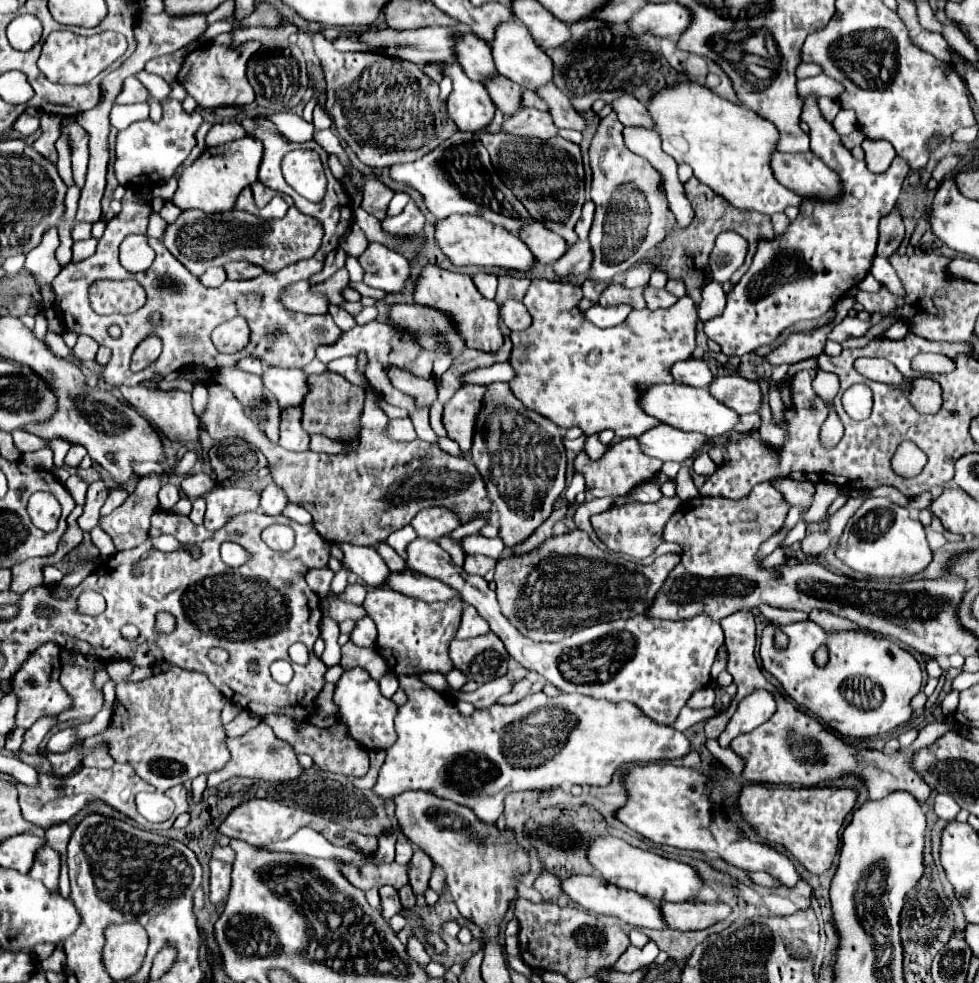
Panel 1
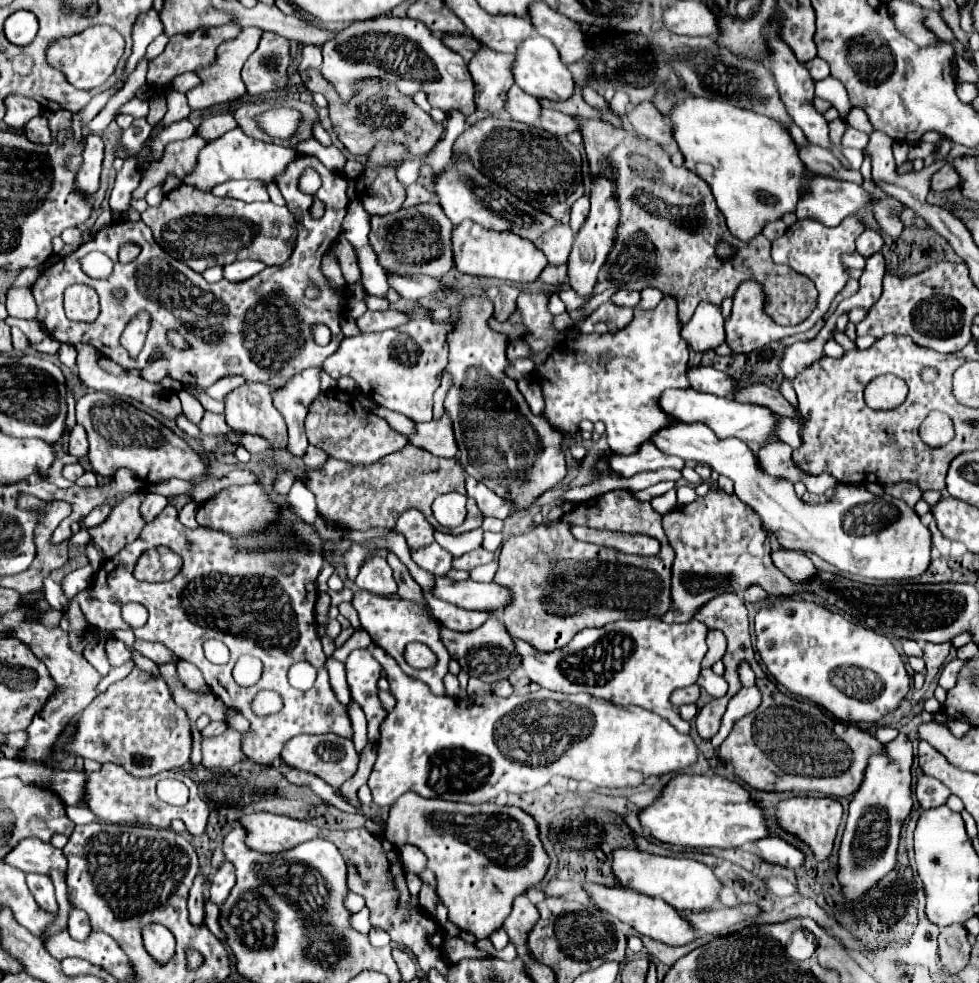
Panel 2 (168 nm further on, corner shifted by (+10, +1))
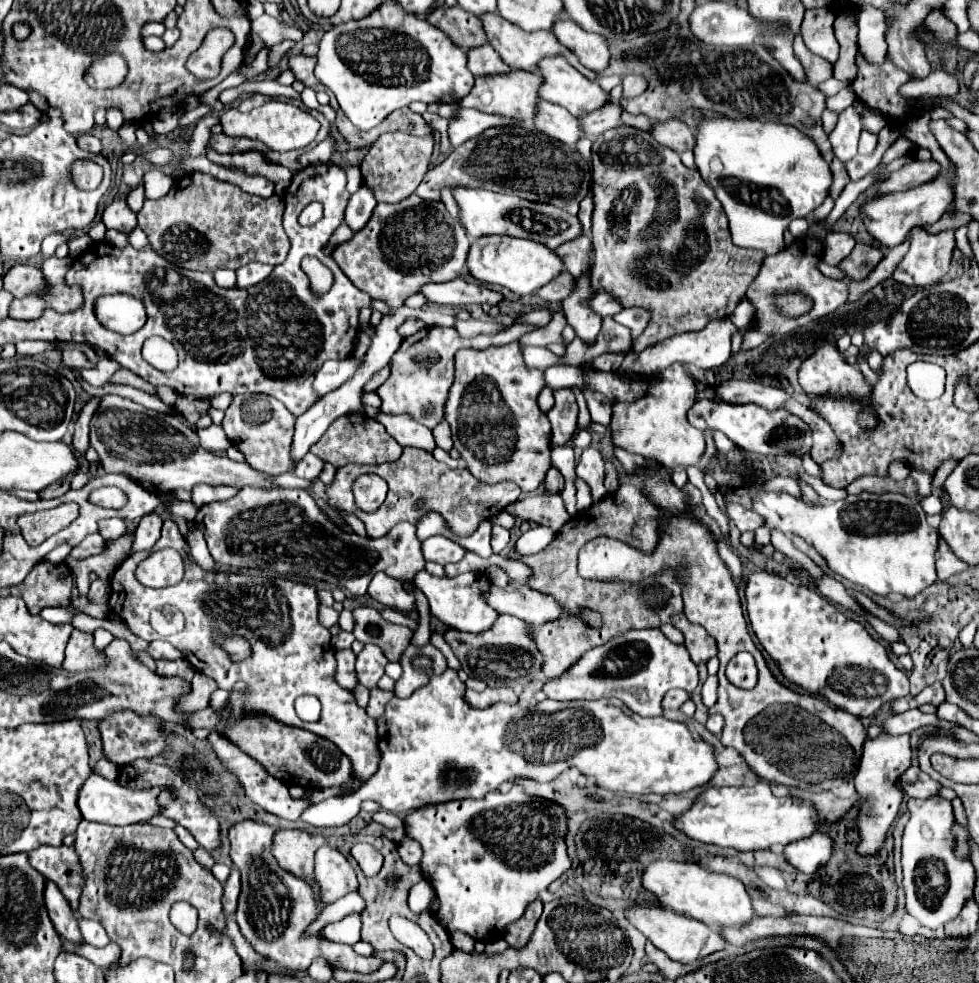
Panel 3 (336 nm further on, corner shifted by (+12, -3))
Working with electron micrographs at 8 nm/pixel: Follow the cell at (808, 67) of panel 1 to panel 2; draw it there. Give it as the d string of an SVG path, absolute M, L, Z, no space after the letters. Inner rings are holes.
M813 58L813 60L809 60L805 66L811 70L811 76L813 76L815 80L823 80L823 78L827 78L827 76L831 74L829 64L827 64L825 60L821 60L821 58Z

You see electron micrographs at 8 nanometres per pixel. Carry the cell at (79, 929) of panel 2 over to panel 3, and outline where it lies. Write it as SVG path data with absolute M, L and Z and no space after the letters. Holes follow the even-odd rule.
M77 916L77 920L79 920L79 930L83 934L83 942L85 944L91 944L95 948L101 948L101 946L105 946L109 942L109 938L107 938L103 926L99 926L99 922L85 920L81 916Z

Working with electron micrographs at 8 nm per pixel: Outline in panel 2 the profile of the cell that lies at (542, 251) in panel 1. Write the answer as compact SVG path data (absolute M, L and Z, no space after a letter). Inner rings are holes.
M561 224L549 230L547 234L541 234L541 238L535 244L539 250L545 252L545 256L549 258L549 264L567 264L573 238L575 238L575 232L571 230L571 226Z

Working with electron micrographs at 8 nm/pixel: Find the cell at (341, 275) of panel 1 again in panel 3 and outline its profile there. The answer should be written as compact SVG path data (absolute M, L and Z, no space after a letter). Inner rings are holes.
M413 194L411 198L397 202L395 206L377 204L367 226L361 232L353 234L349 242L339 244L333 250L333 260L339 264L345 276L371 298L379 298L389 306L403 306L403 302L413 296L419 286L427 282L449 282L455 280L455 276L461 276L461 272L465 270L469 246L471 240L467 238L463 226L459 226L459 222L449 216L445 206L425 206L425 202Z

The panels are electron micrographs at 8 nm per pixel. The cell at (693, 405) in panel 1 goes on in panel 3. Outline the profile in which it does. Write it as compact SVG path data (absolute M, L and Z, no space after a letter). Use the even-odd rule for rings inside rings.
M697 400L693 408L687 412L689 424L699 430L719 430L731 442L735 442L745 452L753 452L757 456L783 456L783 454L809 454L811 450L811 434L803 420L789 414L787 410L767 410L757 404L727 404L717 400Z

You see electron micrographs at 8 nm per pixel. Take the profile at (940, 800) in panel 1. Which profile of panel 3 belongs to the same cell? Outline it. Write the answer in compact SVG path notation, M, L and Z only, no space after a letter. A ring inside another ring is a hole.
M911 766L903 778L901 778L901 788L903 792L909 796L909 798L933 798L939 794L941 790L941 784L935 782L931 776L927 776L925 772L919 770L919 766Z

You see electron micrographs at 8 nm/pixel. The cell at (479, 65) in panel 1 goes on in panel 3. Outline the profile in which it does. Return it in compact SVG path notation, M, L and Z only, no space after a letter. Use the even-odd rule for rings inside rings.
M513 70L507 74L493 74L493 76L477 76L471 94L461 102L461 106L475 108L485 114L507 116L513 120L527 120L527 106L529 106L529 120L531 120L533 110L535 110L535 102L539 100L539 96L537 96L539 82L541 82L539 74L523 72L523 70Z

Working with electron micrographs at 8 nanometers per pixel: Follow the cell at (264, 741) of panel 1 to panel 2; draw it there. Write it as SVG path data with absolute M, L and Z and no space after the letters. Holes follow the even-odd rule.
M225 730L221 736L203 738L203 764L205 768L231 768L245 760L241 752L241 732Z

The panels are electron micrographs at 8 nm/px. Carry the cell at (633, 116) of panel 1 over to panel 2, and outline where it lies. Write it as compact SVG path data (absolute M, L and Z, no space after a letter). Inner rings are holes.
M641 102L633 108L633 112L629 112L627 118L631 122L631 128L637 130L641 138L653 140L663 146L673 144L671 122L651 102Z

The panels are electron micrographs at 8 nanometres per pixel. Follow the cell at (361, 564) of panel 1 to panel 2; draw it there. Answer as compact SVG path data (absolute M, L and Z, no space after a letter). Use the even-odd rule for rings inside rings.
M373 556L373 558L365 560L355 584L361 590L367 590L367 592L373 592L379 596L397 594L397 582L391 574L387 558L383 558L383 556Z

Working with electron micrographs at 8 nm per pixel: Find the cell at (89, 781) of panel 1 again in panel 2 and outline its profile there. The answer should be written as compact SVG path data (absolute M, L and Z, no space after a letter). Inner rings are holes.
M103 764L99 772L89 774L87 780L87 796L85 802L89 806L89 810L93 810L101 820L105 822L117 822L117 824L139 824L139 826L155 826L155 828L169 828L171 820L183 820L183 824L187 826L187 830L193 836L201 836L205 832L207 826L207 818L209 818L209 806L205 800L199 798L197 794L197 784L185 776L179 774L175 770L167 770L165 774L157 774L157 778L133 778L127 770L121 770L121 766L117 764ZM161 778L179 778L183 780L189 790L189 802L187 806L169 806L165 802L161 802L155 794L155 784Z

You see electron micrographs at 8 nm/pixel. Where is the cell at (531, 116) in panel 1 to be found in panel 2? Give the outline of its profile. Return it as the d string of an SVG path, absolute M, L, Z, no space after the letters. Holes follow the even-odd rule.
M543 110L541 112L541 122L539 128L557 134L557 136L567 136L569 132L577 132L579 130L579 122L575 116L557 112L557 110Z

